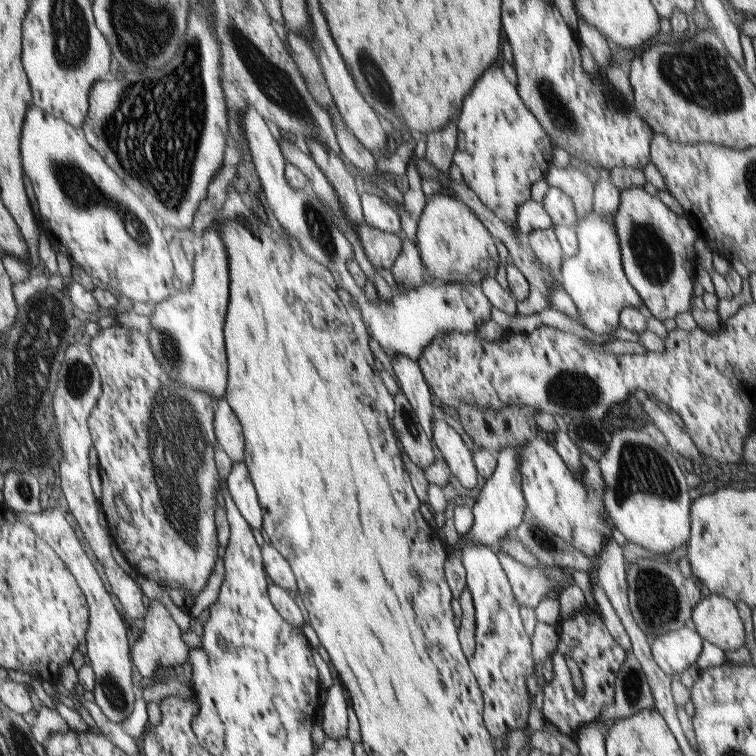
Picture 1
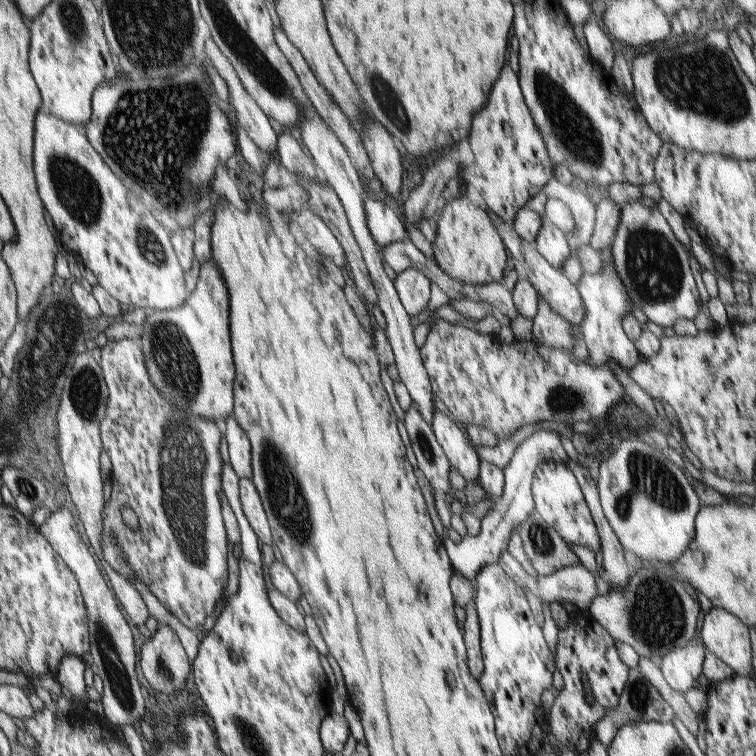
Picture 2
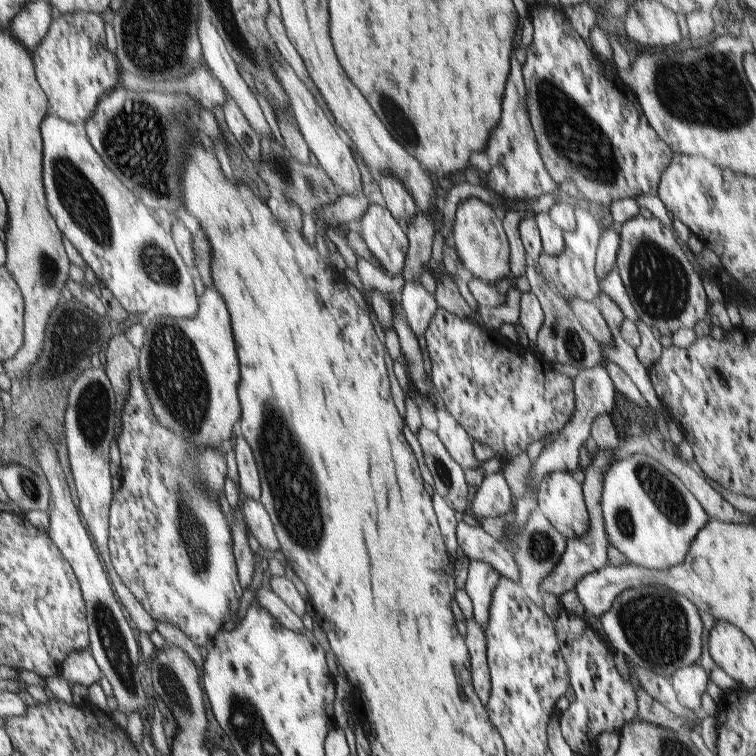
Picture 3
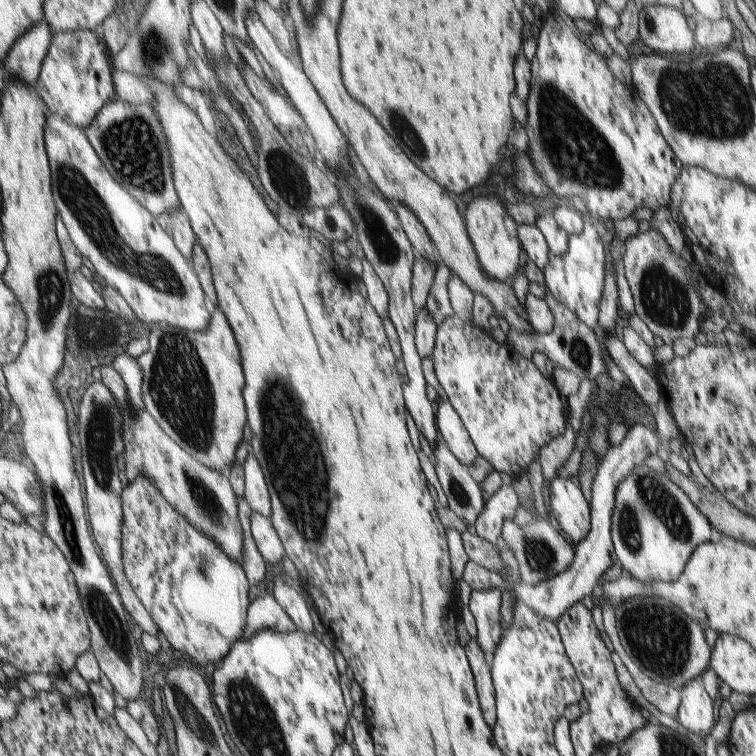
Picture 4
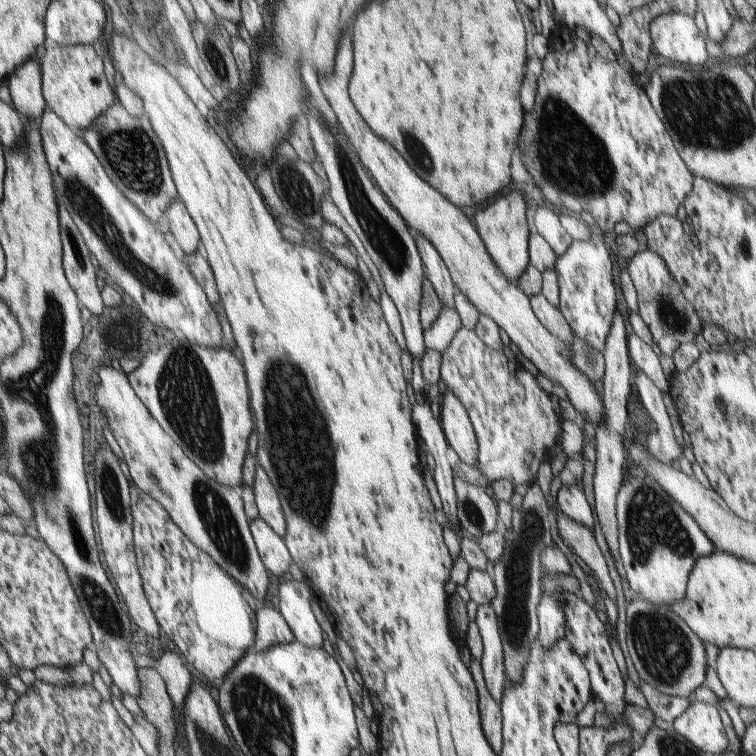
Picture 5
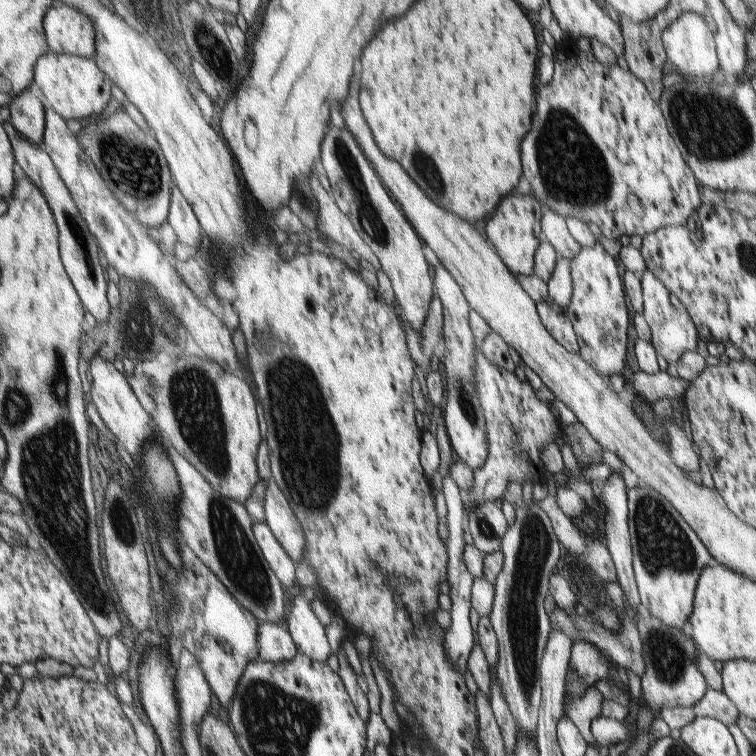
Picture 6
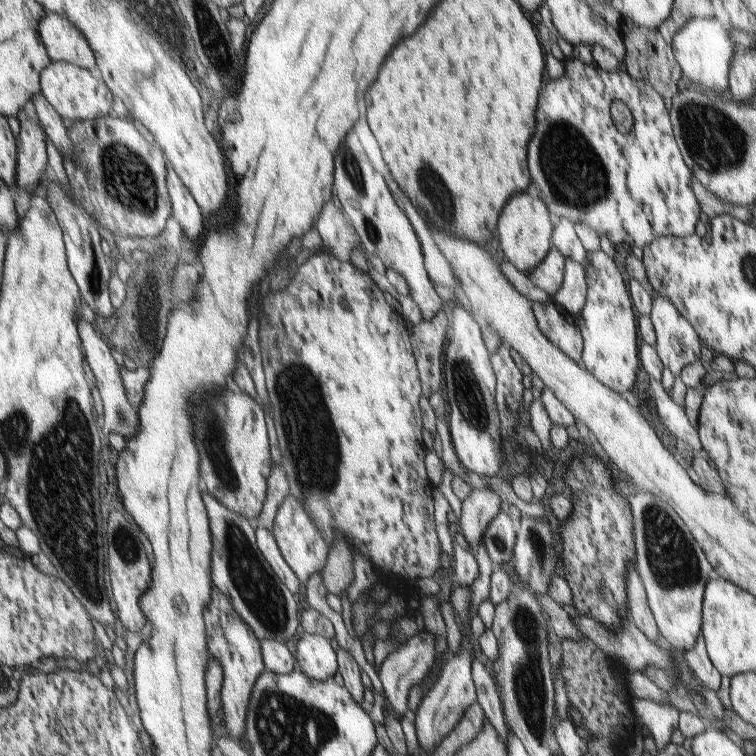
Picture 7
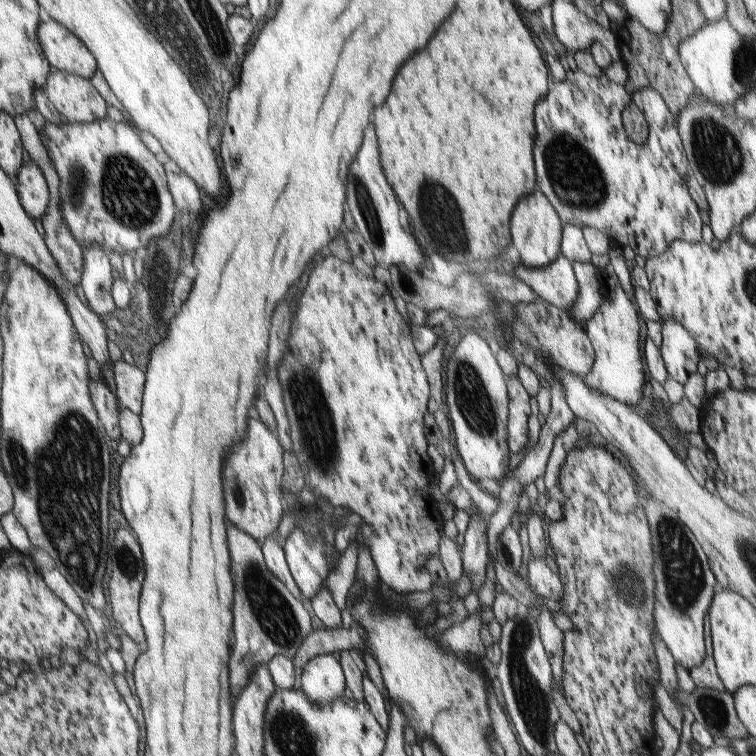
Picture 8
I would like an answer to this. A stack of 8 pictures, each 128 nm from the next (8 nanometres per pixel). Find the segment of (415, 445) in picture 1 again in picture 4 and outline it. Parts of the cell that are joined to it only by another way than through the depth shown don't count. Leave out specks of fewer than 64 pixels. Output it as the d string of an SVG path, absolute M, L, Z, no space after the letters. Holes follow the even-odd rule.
M439 436L436 446L434 446L433 464L435 466L438 480L442 485L442 490L446 494L449 508L464 522L464 524L474 525L482 510L484 510L484 504L486 504L486 498L484 497L483 490L480 485L472 478L472 475L468 472L467 465L463 465L457 458L452 454L452 451L447 447L445 440Z

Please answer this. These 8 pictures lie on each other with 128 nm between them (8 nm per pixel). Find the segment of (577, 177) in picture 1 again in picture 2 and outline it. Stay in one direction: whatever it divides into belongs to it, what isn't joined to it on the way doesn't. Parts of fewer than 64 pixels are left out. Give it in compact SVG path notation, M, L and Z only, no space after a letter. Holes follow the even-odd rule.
M557 179L551 180L544 188L546 197L555 198L568 205L572 211L575 228L570 236L569 247L571 250L571 257L569 257L564 264L562 264L562 274L572 282L578 284L584 270L582 269L580 260L575 256L577 250L586 246L591 242L591 238L595 229L596 214L594 202L582 190L574 188L572 185L564 185Z

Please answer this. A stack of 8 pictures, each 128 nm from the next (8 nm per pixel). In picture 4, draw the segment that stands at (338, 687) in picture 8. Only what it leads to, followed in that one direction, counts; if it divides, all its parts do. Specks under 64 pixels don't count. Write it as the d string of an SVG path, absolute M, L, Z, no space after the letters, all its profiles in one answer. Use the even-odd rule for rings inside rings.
M276 576L273 582L274 588L272 588L272 594L291 615L291 619L295 621L297 630L314 634L315 628L312 626L312 618L310 618L308 606L306 606L306 602L304 602L304 598L302 598L300 592L296 588L289 586L283 578L278 576Z

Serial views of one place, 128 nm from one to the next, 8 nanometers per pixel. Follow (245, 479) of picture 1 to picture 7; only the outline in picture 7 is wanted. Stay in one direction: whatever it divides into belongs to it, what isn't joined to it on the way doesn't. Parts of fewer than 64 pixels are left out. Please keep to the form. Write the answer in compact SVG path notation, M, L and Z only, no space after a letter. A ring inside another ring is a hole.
M255 526L255 532L258 538L260 552L263 552L268 564L271 565L274 571L283 579L284 584L287 585L293 593L298 594L298 592L300 592L301 582L296 578L296 574L292 572L292 568L286 564L286 560L284 560L278 548L273 532L260 526Z

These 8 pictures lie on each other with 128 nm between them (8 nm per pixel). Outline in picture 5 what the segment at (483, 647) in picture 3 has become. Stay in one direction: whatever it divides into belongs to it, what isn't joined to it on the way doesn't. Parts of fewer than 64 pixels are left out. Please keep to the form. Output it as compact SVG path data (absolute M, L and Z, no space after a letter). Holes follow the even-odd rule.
M471 658L471 671L474 673L476 684L479 685L479 706L484 728L488 728L488 740L492 740L492 748L496 752L503 751L503 712L499 701L491 695L487 687L486 677L483 675L482 662Z

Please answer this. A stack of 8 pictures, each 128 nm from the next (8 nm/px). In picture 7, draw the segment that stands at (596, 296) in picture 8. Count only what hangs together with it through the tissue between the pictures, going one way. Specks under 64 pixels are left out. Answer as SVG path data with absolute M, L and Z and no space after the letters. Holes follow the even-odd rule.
M565 257L564 282L552 299L578 318L586 304L586 294L588 294L588 284L586 284L584 265Z

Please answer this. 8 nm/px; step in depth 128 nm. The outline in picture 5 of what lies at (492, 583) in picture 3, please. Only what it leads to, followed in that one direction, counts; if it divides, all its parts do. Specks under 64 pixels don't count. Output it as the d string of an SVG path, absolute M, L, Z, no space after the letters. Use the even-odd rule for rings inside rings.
M491 603L477 606L476 624L482 638L482 667L487 687L497 701L502 700L502 692L507 687L504 664L504 649L499 633L499 624Z

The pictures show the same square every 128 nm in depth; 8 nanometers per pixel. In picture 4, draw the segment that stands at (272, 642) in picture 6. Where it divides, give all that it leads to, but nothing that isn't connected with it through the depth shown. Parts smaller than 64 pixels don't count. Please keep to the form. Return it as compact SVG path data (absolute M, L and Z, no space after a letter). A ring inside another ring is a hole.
M269 593L257 597L248 611L248 624L245 629L246 638L252 638L256 632L274 630L274 632L294 632L295 621L283 608L283 605Z

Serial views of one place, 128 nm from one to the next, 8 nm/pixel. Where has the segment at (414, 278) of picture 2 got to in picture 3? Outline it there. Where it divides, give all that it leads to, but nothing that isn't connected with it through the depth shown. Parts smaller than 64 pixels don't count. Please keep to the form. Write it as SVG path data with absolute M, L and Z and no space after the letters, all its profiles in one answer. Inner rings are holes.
M407 282L399 294L408 326L418 339L426 334L438 305L436 299L420 282Z

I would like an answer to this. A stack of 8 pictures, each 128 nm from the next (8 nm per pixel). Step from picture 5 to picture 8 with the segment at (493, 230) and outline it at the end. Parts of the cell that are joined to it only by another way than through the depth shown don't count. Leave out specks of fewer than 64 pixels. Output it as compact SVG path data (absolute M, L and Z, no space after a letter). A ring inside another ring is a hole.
M538 190L512 216L512 236L516 236L514 248L520 254L520 262L528 268L544 268L554 263L562 254L564 221L555 206Z

